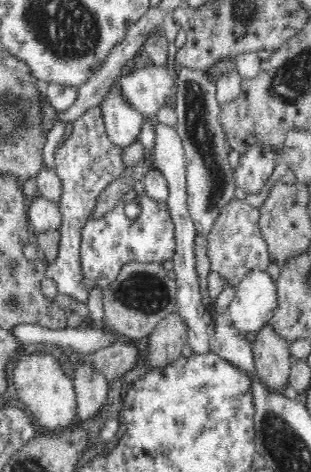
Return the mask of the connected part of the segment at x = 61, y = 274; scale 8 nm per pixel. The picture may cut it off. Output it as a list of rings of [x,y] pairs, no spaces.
[[[98,130],[98,138],[70,138],[62,148],[55,150],[55,171],[62,183],[62,200],[58,205],[61,213],[61,237],[58,256],[51,263],[44,264],[45,277],[52,278],[57,284],[57,290],[70,296],[78,304],[88,304],[90,298],[90,289],[82,281],[85,278],[80,247],[83,226],[88,224],[88,214],[96,198],[114,180],[120,178],[125,170],[120,157],[122,148],[116,146],[106,133],[104,130]]]

